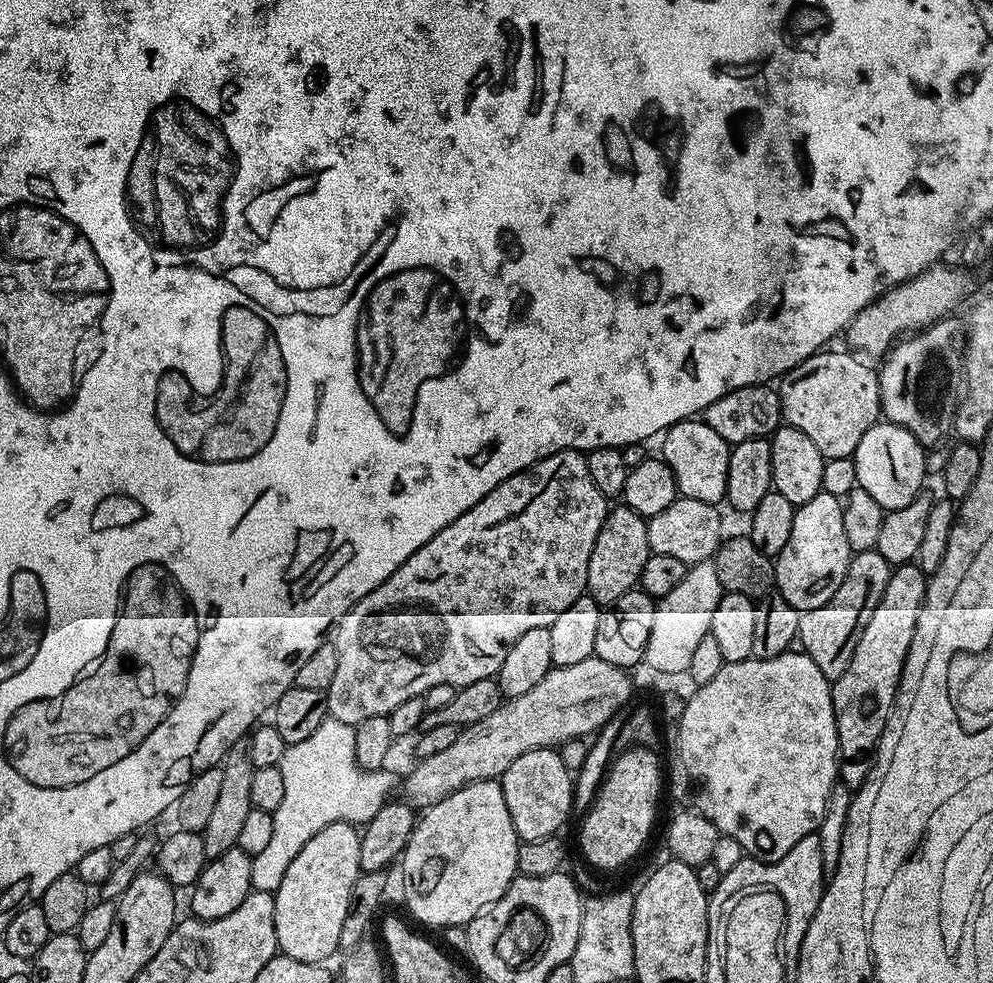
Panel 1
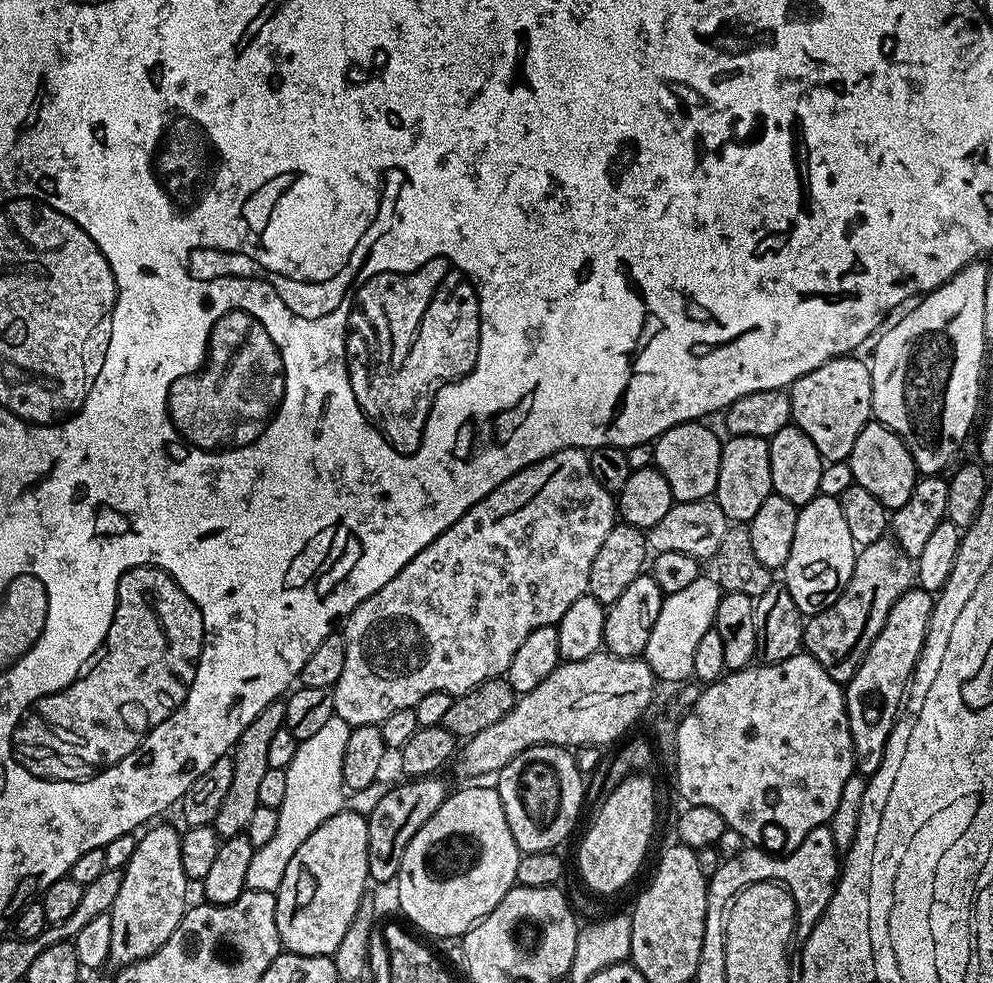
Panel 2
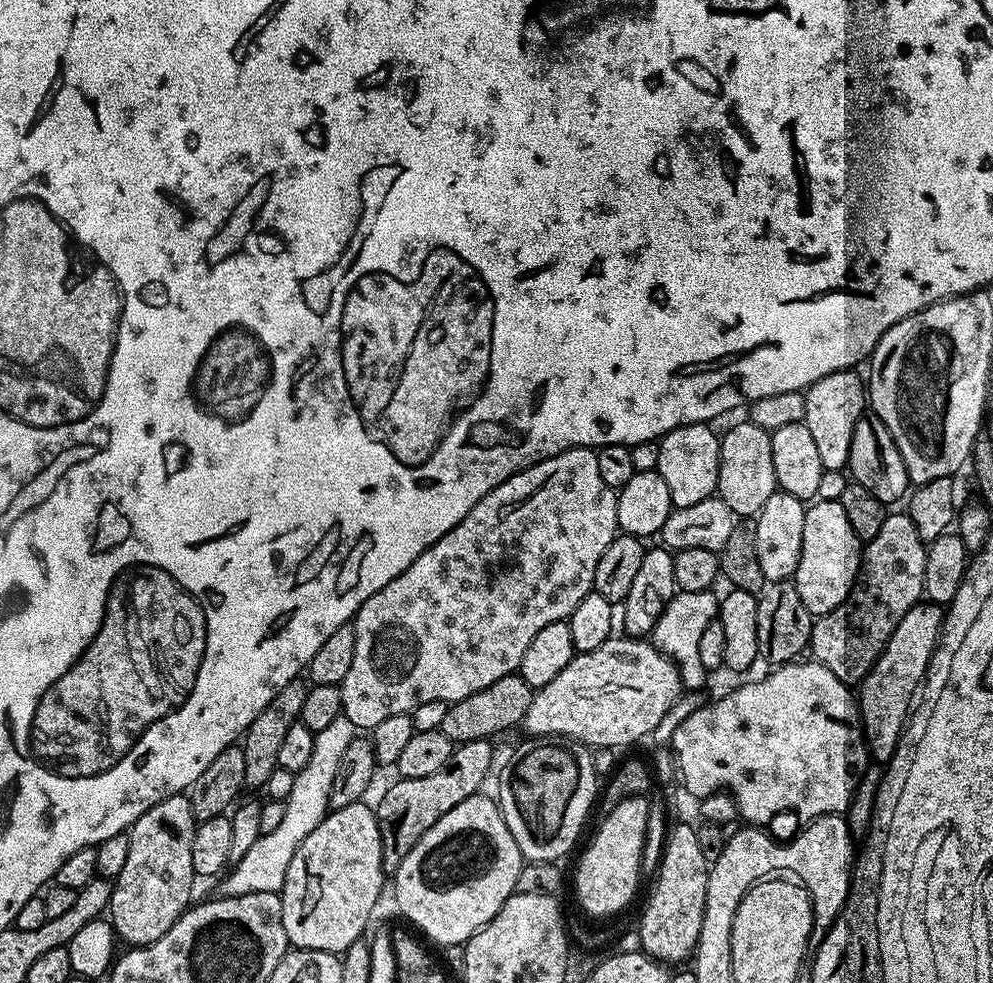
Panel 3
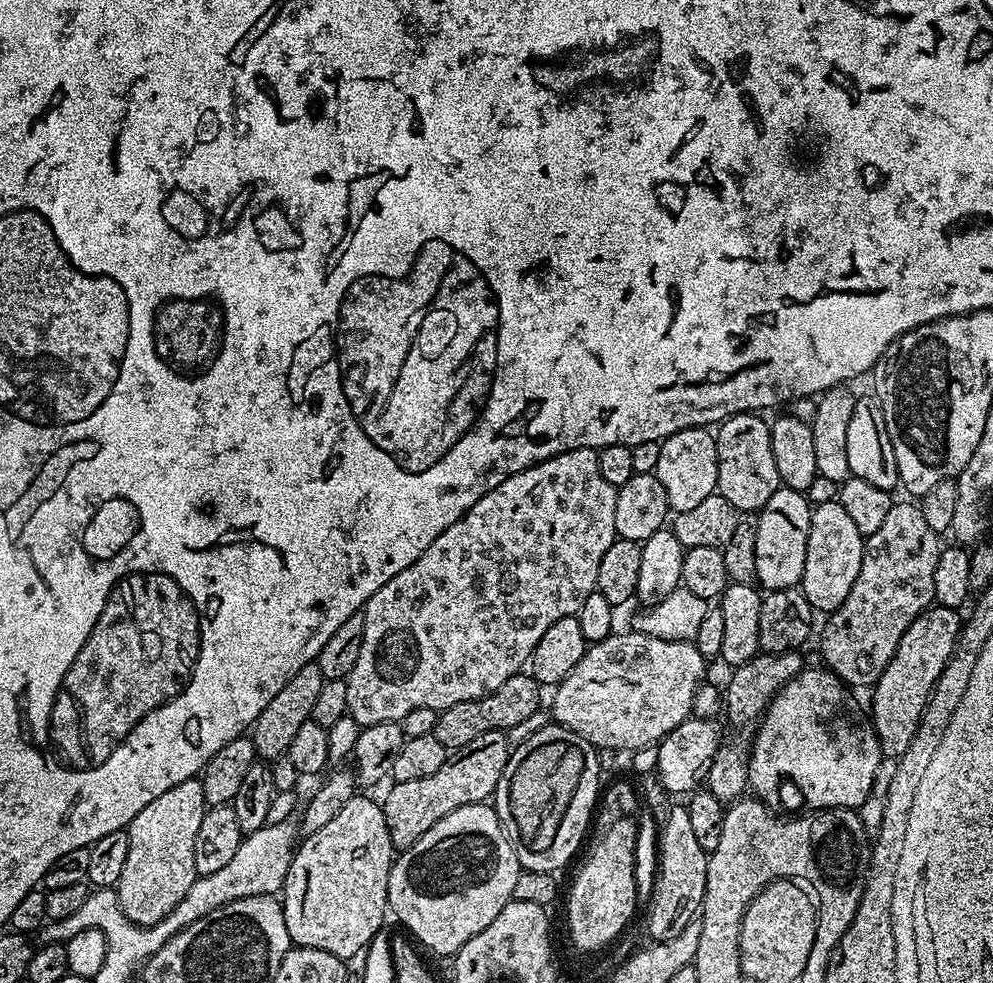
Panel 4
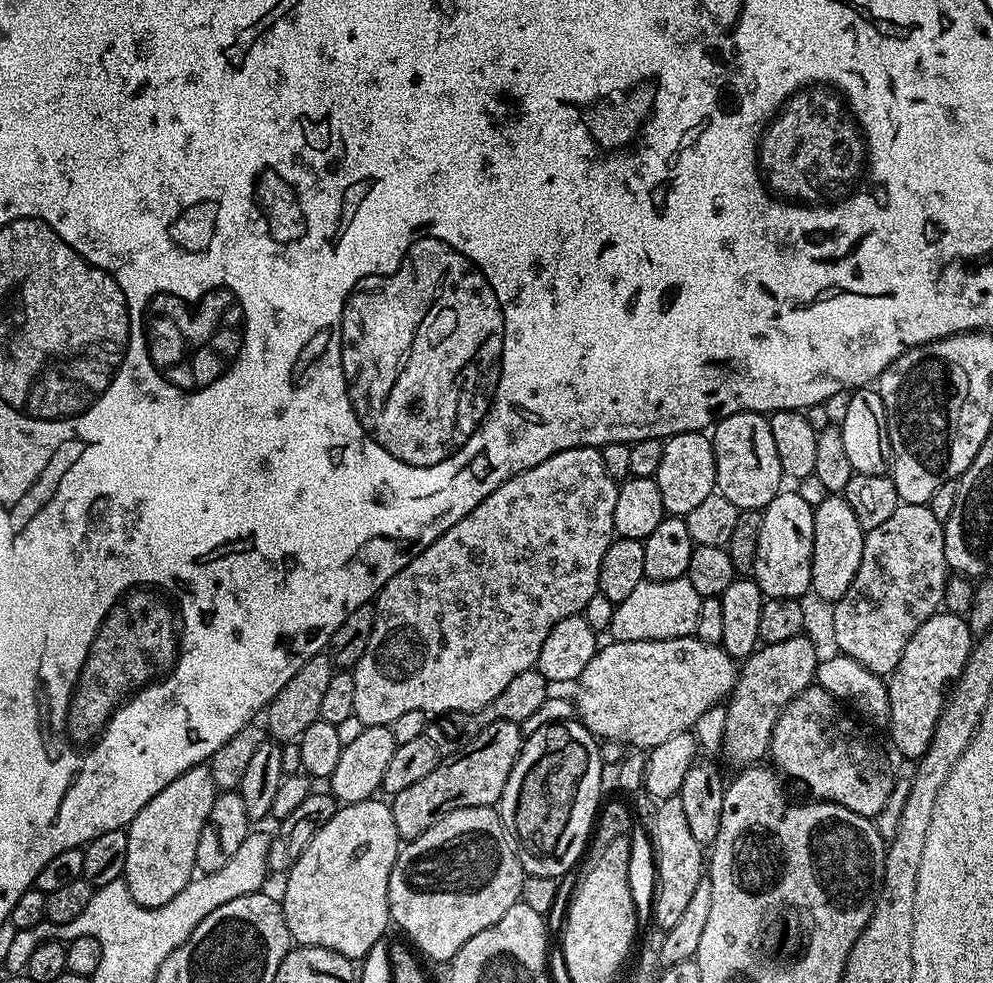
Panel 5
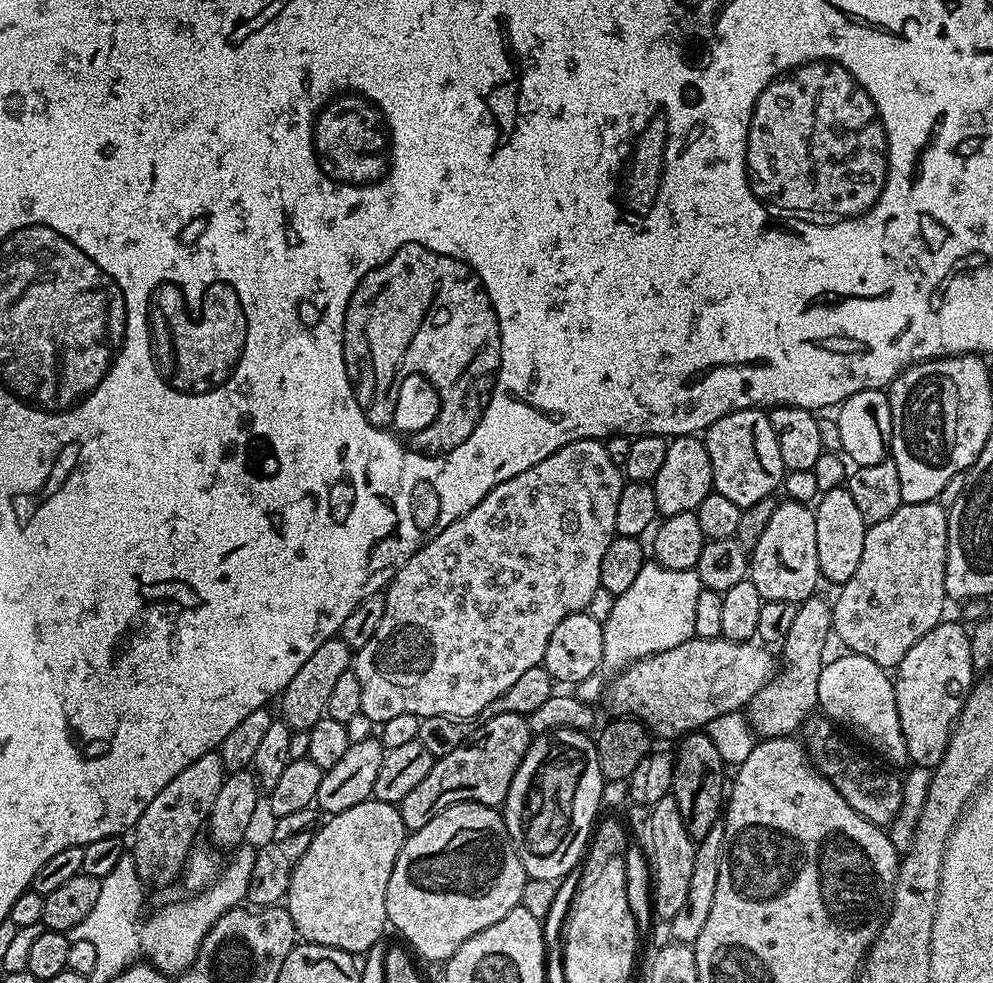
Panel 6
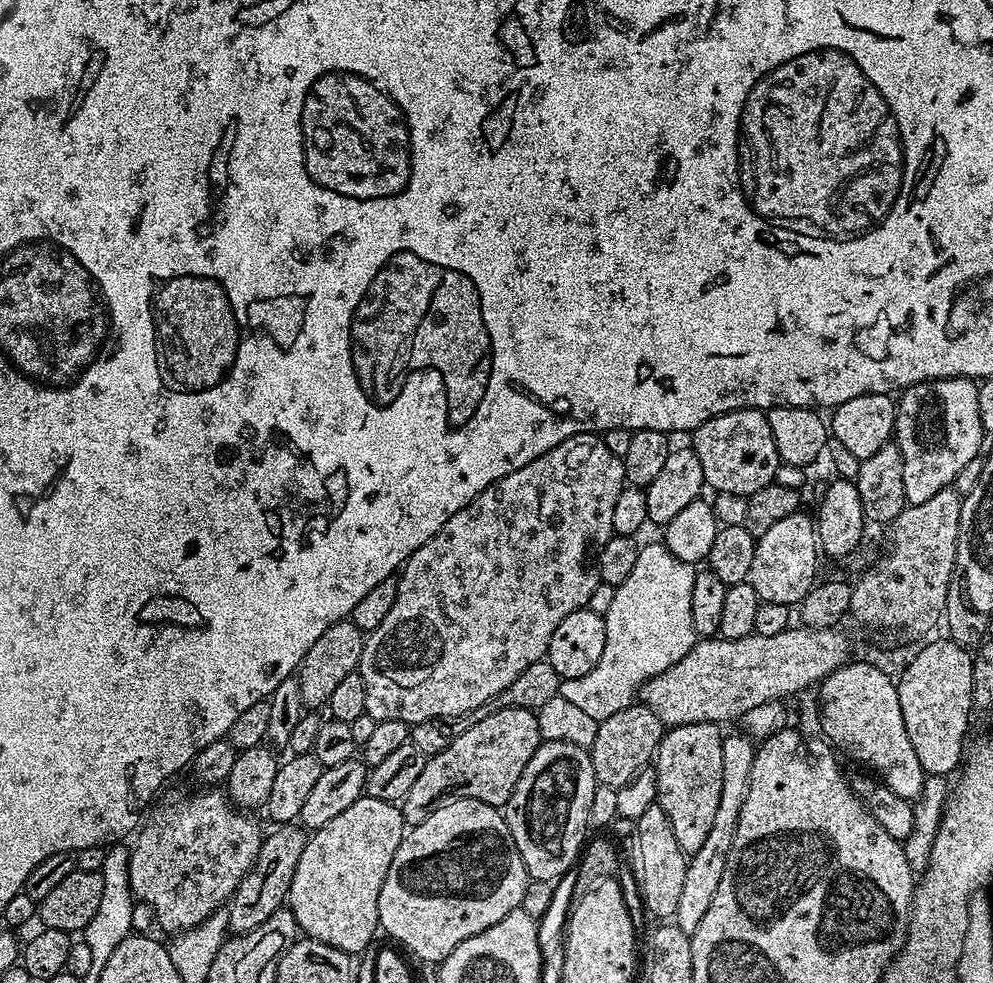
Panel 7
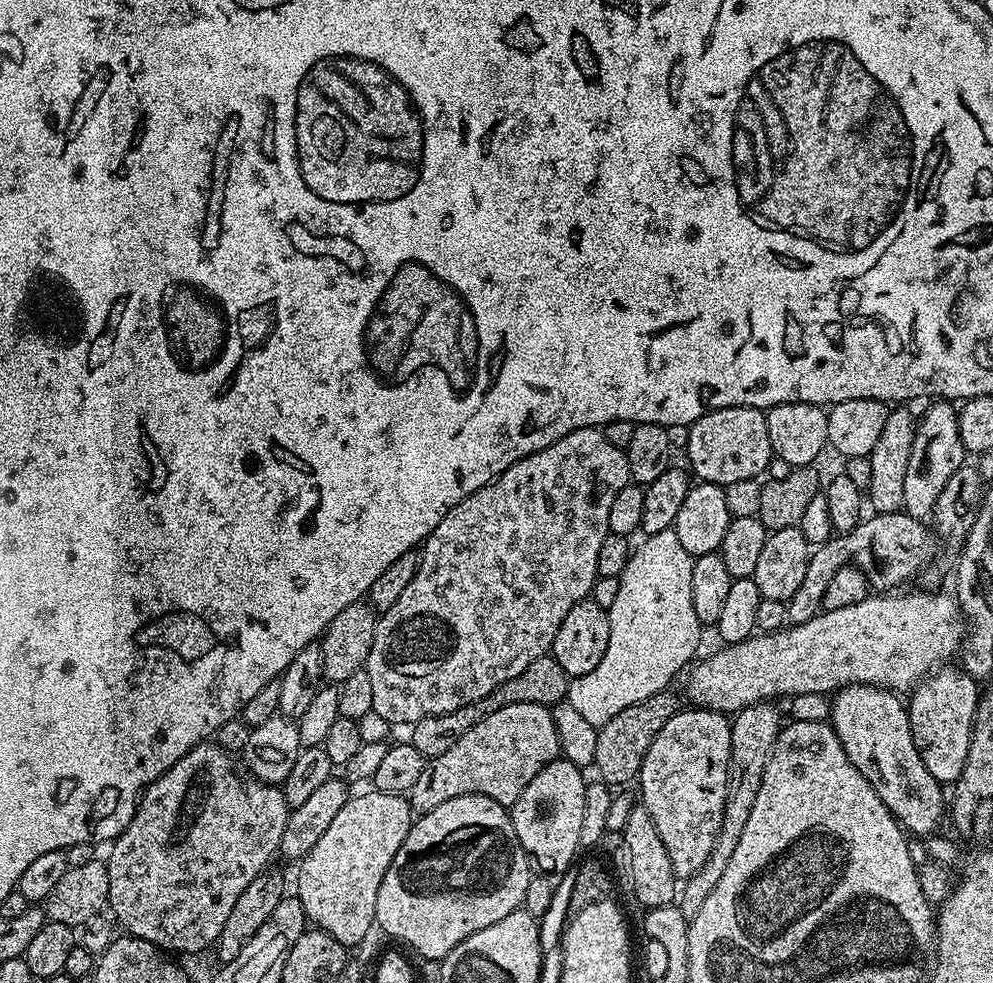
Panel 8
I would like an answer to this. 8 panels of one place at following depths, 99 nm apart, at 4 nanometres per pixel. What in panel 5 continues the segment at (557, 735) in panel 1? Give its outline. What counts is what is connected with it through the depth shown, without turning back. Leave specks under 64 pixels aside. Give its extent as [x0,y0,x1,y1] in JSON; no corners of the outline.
[575,635,738,750]

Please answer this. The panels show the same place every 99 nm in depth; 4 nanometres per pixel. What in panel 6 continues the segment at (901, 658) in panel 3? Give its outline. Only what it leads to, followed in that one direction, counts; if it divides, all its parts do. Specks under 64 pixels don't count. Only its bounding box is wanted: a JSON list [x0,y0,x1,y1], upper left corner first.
[894,622,974,770]

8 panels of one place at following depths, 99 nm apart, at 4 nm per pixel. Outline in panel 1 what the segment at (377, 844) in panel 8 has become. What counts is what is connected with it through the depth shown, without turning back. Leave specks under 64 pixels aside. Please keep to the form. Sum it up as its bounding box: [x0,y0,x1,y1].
[274,822,361,964]

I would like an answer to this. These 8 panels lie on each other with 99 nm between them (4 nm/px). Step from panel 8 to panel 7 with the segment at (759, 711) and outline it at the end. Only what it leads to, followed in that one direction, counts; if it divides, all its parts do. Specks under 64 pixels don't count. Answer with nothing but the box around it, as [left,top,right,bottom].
[674,731,757,934]

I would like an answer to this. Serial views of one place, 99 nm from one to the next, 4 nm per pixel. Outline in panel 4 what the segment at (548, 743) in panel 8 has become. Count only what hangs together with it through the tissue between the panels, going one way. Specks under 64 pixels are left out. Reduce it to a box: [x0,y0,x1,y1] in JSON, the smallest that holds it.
[382,732,510,850]

